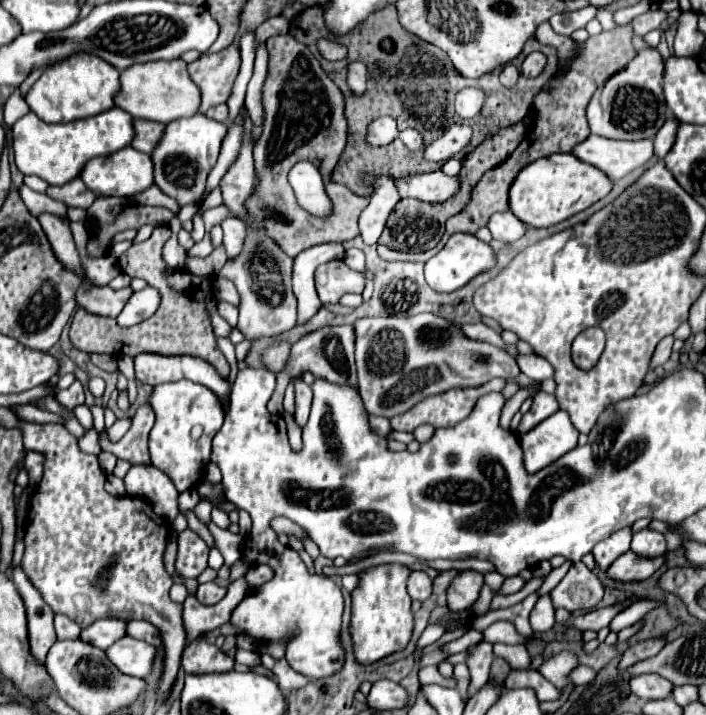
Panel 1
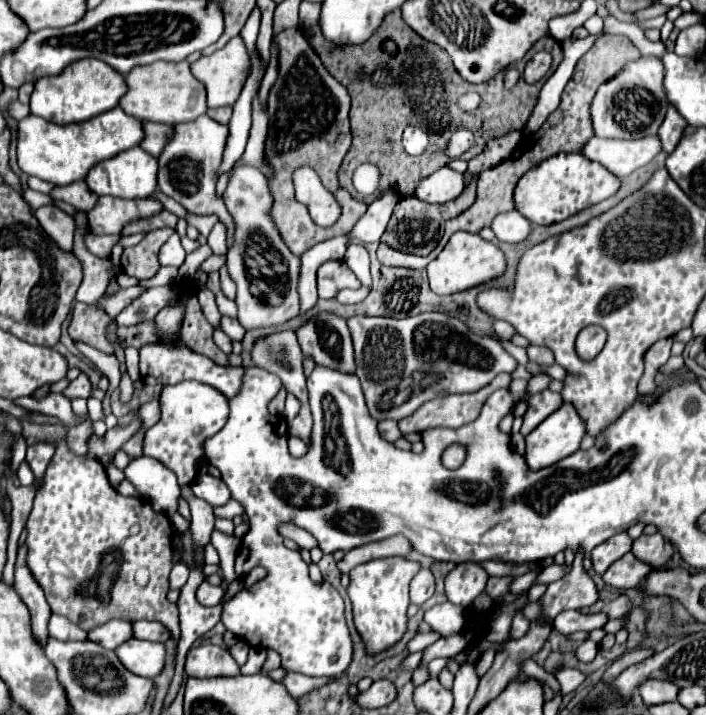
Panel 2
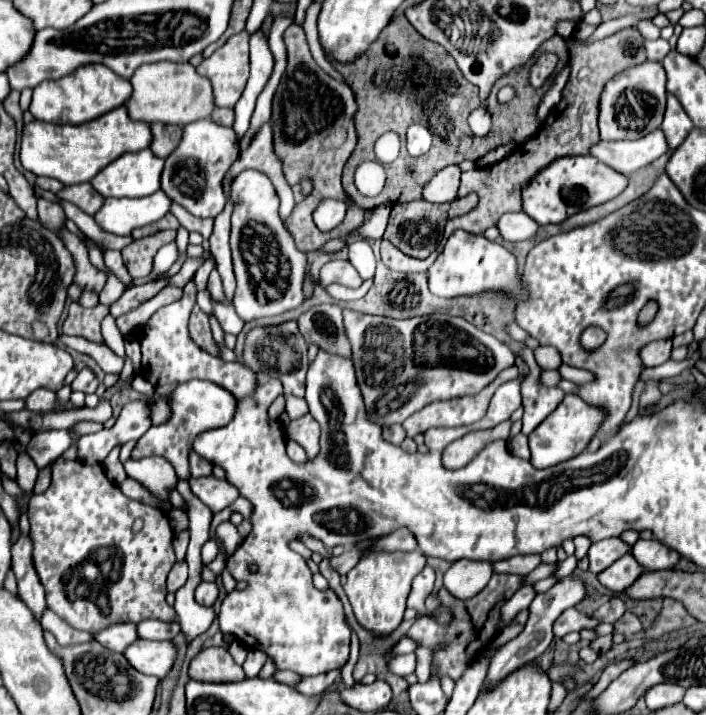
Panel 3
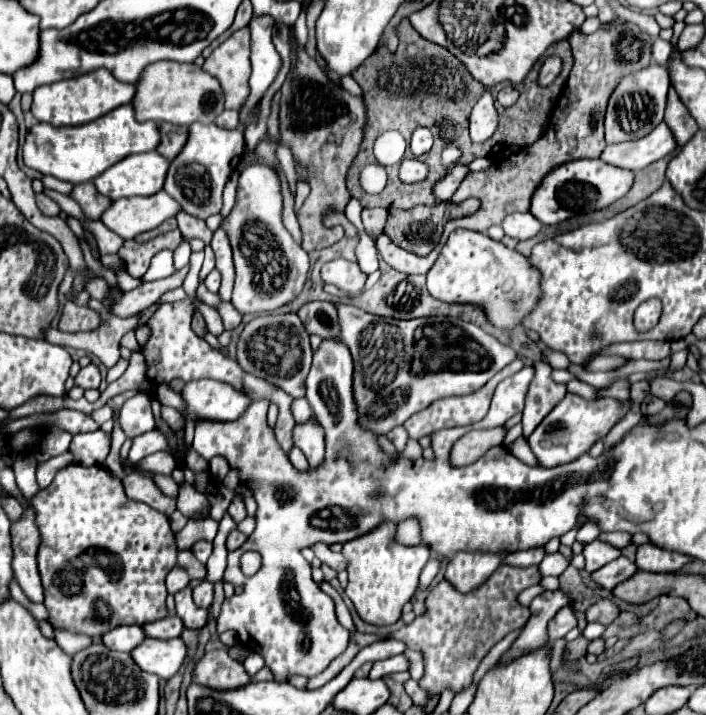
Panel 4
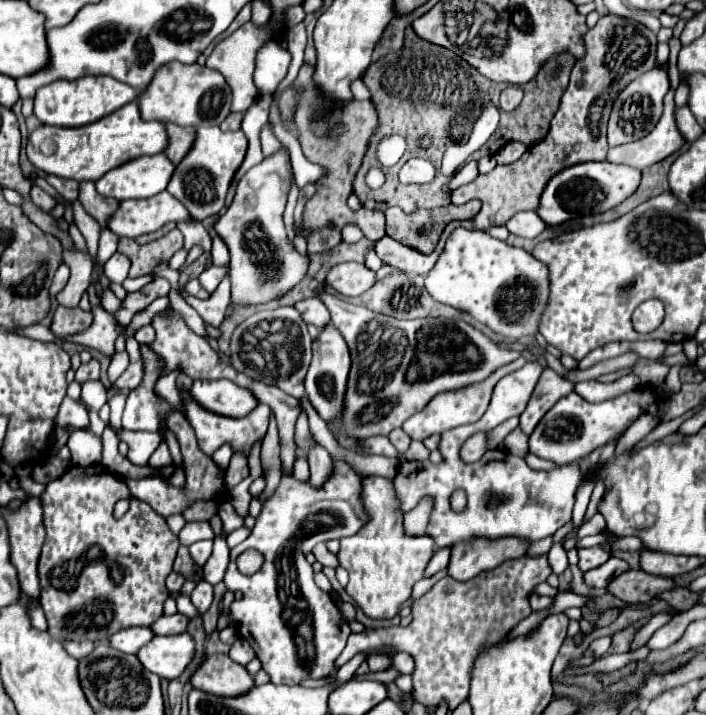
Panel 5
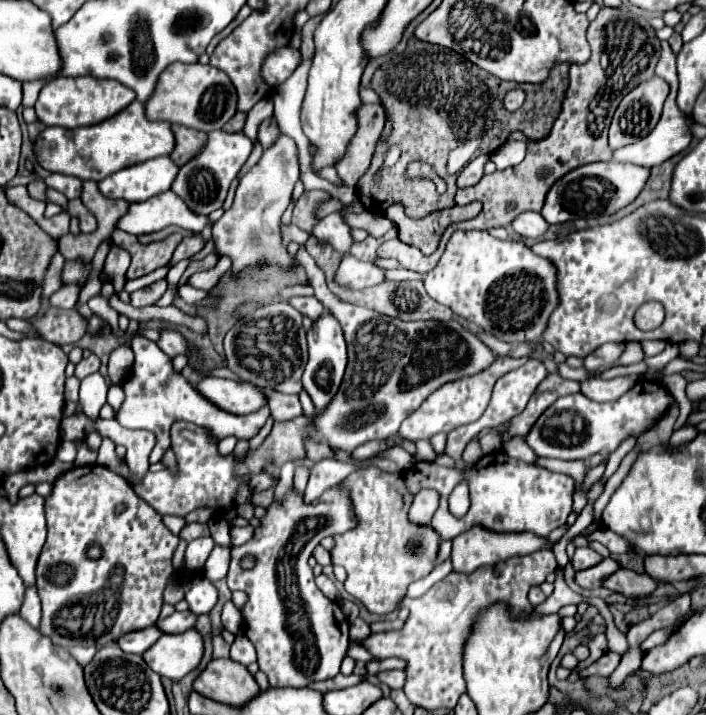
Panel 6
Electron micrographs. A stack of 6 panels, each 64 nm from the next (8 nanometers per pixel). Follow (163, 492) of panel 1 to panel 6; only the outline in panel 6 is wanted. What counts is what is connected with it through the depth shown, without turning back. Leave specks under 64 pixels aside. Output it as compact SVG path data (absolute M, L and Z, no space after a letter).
M134 336L132 342L132 350L136 356L136 362L132 366L132 376L130 380L124 382L124 392L126 392L126 400L116 416L116 420L124 426L124 428L144 428L156 434L158 442L150 454L150 464L156 464L162 460L164 452L170 446L170 426L174 420L186 420L186 422L194 422L200 428L208 430L208 436L216 442L224 440L226 436L234 436L238 440L252 440L260 428L266 424L268 416L270 416L270 408L264 406L248 416L232 416L216 406L212 406L210 402L204 402L204 398L196 392L194 386L190 386L182 374L174 372L172 368L172 360L168 360L168 356L156 346L156 342L150 342L142 336Z

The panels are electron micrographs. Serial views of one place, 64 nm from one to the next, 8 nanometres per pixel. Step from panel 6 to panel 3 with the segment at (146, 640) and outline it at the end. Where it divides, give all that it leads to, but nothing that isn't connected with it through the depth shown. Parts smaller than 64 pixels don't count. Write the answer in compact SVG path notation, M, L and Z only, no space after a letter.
M112 624L112 628L104 628L104 632L96 632L94 636L94 640L112 652L124 652L136 638L136 624Z

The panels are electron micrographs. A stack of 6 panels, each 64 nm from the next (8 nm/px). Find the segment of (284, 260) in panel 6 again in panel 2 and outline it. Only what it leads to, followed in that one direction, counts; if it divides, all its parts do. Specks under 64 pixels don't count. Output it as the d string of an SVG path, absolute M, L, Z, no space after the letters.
M236 166L228 178L228 188L222 194L222 200L236 222L236 242L228 252L226 268L238 286L238 322L244 326L244 330L254 330L278 326L296 318L300 312L296 290L300 258L288 250L272 218L268 216L268 208L272 208L272 196L266 176L254 166Z

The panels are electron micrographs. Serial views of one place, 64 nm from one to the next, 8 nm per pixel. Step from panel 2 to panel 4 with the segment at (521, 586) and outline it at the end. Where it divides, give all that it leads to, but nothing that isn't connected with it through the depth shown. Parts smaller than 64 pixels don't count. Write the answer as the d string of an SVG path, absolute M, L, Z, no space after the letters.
M560 552L548 554L540 562L540 574L542 576L560 576L566 570L566 566L568 566L568 560Z

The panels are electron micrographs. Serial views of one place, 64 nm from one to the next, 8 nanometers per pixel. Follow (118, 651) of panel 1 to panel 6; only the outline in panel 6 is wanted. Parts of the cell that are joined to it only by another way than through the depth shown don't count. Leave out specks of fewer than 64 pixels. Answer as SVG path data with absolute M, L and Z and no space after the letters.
M192 628L182 634L160 636L160 640L152 644L152 648L142 654L142 658L156 674L170 680L180 680L200 664L202 652L202 636Z

